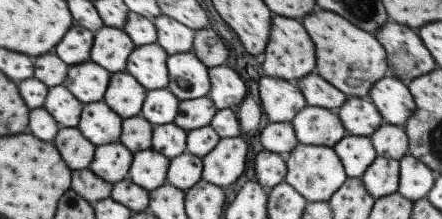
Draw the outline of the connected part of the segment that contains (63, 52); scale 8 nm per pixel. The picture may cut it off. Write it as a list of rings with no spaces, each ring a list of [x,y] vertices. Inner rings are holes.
[[[76,25],[76,27],[70,27],[68,33],[60,39],[60,43],[54,47],[54,53],[66,65],[74,65],[80,61],[88,61],[90,45],[92,45],[92,33]]]

